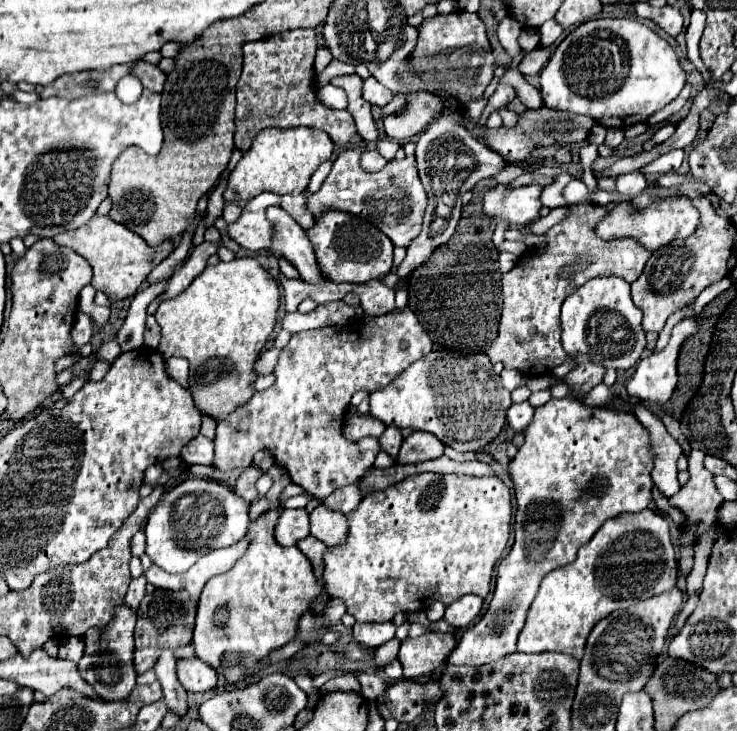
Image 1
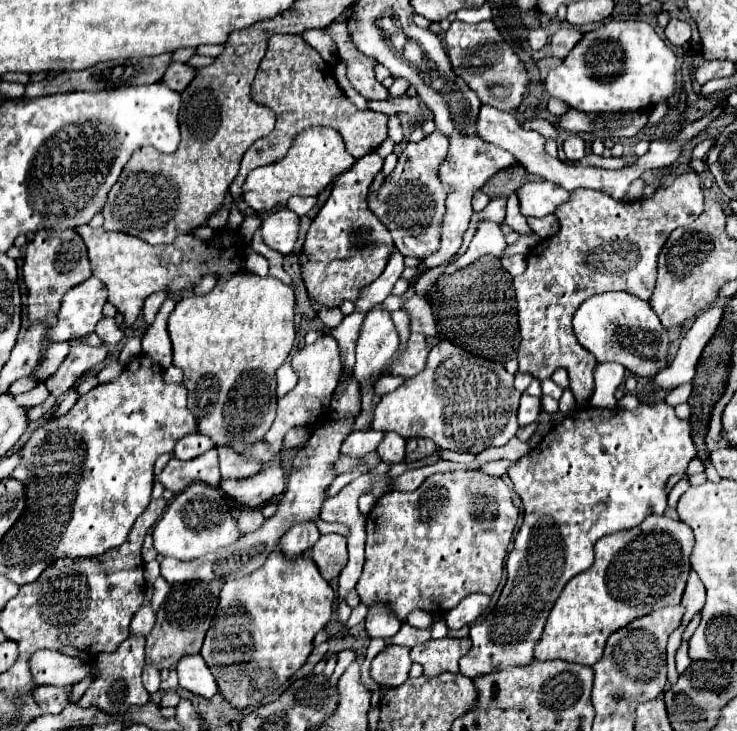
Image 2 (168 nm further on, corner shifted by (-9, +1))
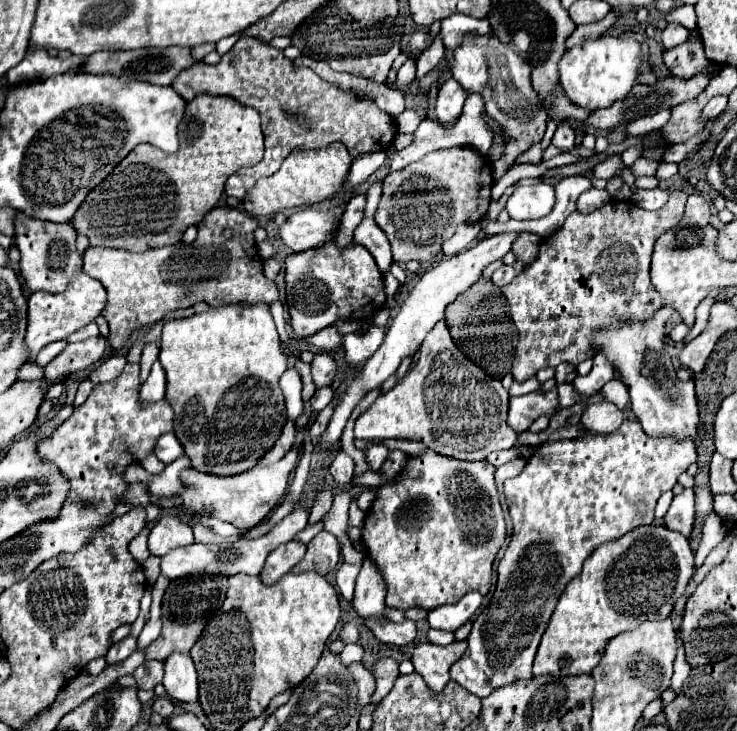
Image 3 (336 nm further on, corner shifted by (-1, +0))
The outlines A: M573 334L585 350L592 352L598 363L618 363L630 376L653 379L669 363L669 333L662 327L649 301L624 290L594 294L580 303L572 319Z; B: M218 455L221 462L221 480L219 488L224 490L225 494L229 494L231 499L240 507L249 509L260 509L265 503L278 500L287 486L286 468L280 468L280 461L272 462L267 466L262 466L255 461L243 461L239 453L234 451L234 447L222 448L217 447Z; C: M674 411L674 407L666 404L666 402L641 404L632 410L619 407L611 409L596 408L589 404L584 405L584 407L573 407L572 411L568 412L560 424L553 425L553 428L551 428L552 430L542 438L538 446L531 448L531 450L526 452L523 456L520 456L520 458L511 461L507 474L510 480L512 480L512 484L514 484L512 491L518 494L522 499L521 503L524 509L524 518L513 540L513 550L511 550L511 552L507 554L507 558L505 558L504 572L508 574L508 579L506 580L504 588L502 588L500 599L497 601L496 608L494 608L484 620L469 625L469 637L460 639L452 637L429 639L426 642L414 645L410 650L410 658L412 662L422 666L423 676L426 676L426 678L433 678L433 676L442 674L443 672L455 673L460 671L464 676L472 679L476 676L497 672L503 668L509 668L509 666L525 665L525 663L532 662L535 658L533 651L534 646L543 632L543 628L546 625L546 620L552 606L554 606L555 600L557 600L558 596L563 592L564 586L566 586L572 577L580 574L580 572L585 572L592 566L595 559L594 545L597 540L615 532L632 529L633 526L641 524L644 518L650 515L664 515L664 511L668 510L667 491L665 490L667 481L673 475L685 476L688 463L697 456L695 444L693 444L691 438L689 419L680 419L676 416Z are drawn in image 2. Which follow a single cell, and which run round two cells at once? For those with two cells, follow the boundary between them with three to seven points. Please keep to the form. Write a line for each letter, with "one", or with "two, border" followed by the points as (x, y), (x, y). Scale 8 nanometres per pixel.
A: one
B: two, border (262, 466), (249, 477), (243, 479), (229, 478), (222, 481)
C: two, border (469, 636), (470, 646), (458, 661), (459, 670)

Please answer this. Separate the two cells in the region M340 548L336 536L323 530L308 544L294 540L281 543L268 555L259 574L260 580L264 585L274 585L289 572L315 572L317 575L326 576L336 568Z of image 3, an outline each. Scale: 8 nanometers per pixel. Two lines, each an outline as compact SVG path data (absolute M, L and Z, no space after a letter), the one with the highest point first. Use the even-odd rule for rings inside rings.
M320 530L320 533L306 544L306 548L304 558L292 567L291 573L315 572L317 575L326 576L336 568L341 547L333 533Z
M288 541L281 543L276 550L268 555L262 571L260 571L260 580L264 585L274 585L279 579L282 579L286 573L291 572L292 567L304 558L306 544L297 541Z

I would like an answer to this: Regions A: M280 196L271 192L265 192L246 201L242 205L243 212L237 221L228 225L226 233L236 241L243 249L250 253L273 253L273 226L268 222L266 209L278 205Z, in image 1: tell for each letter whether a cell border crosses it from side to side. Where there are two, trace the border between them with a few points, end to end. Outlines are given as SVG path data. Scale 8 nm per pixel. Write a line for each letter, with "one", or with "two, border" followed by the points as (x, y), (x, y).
A: one

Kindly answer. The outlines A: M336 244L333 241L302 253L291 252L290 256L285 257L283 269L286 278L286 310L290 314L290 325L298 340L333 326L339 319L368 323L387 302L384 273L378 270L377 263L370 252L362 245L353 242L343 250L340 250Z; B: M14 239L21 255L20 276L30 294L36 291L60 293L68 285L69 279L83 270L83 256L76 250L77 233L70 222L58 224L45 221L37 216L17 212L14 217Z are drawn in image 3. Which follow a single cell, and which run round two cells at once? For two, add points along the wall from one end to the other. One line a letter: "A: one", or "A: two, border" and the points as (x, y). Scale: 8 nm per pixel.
A: one
B: one

